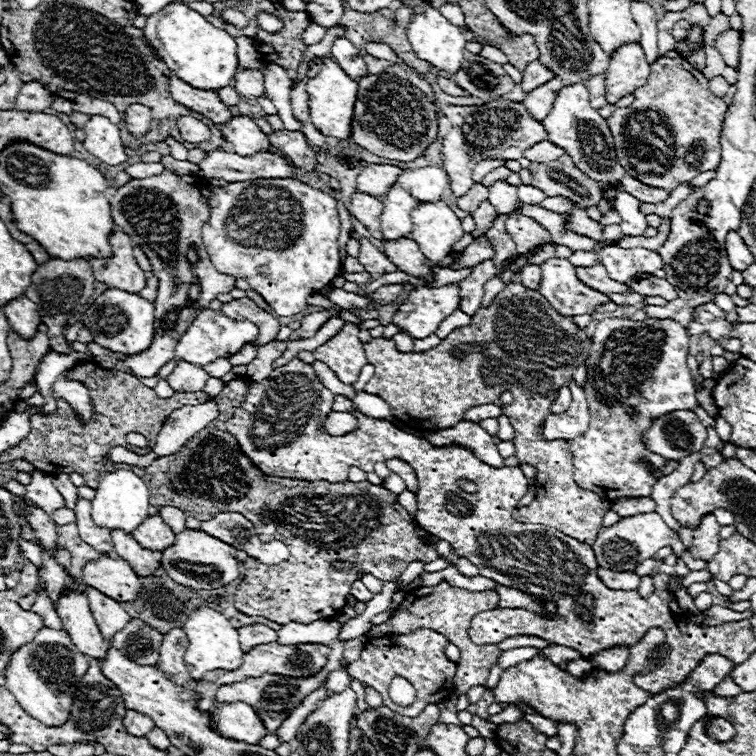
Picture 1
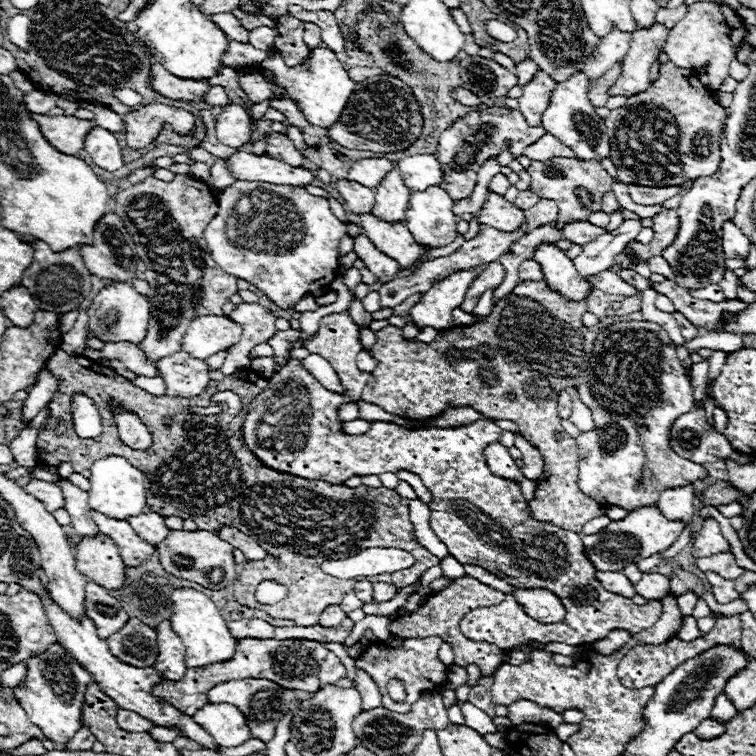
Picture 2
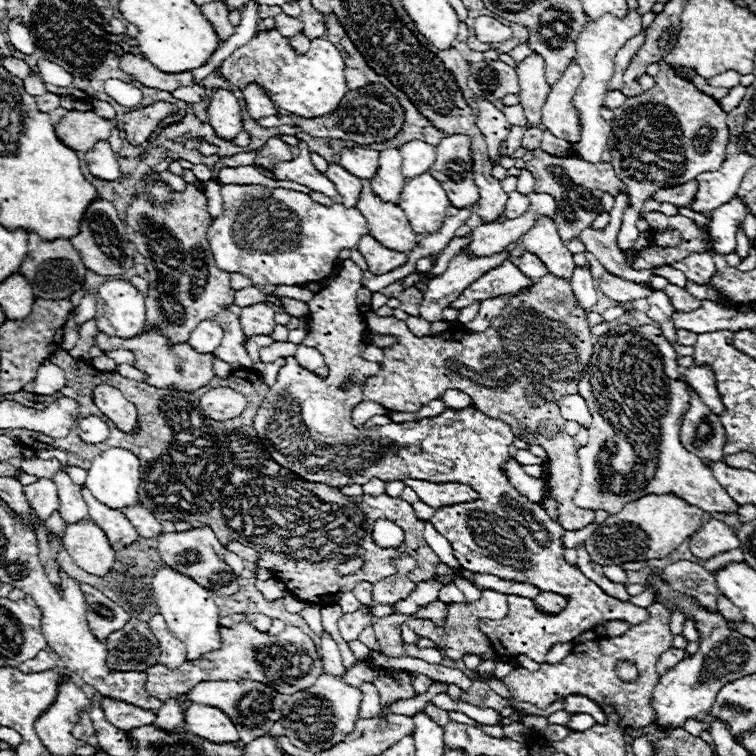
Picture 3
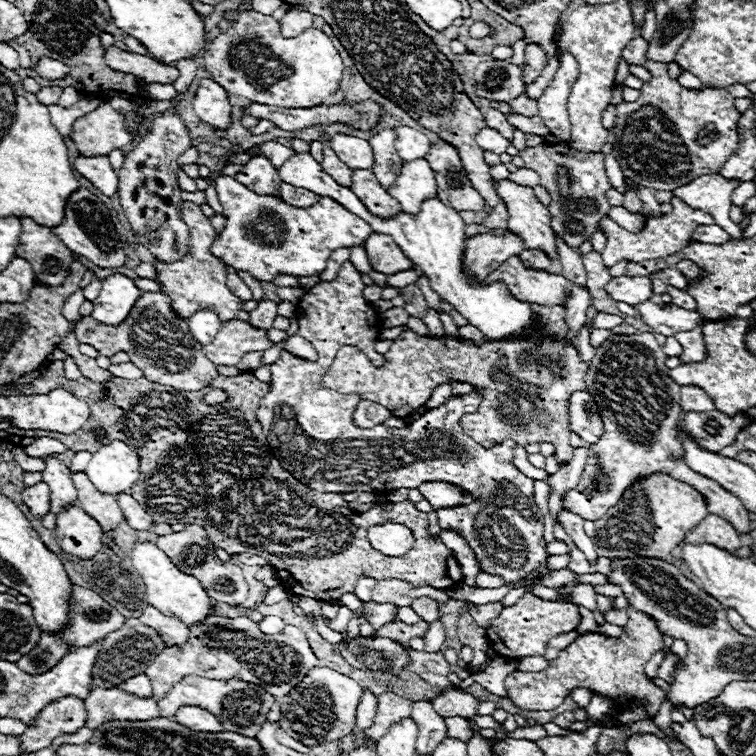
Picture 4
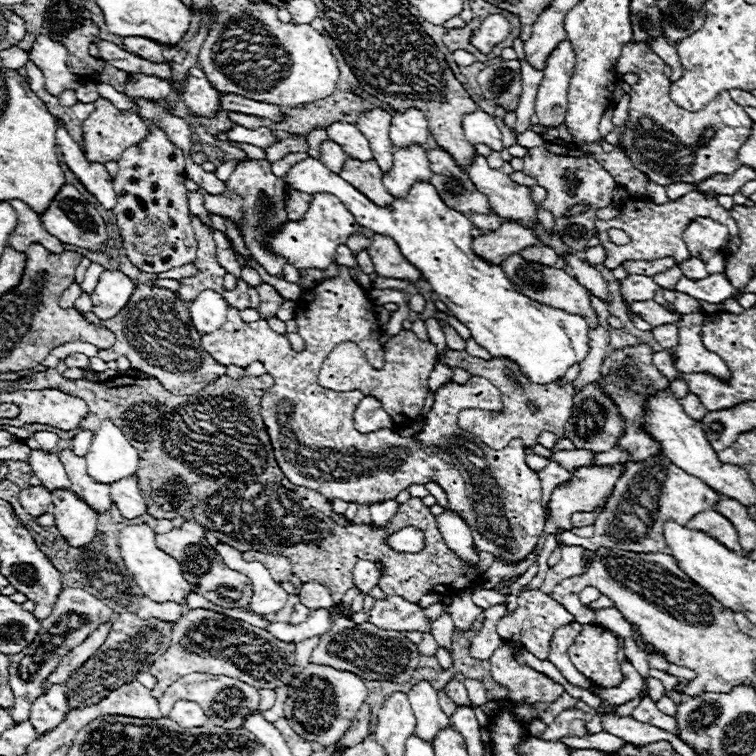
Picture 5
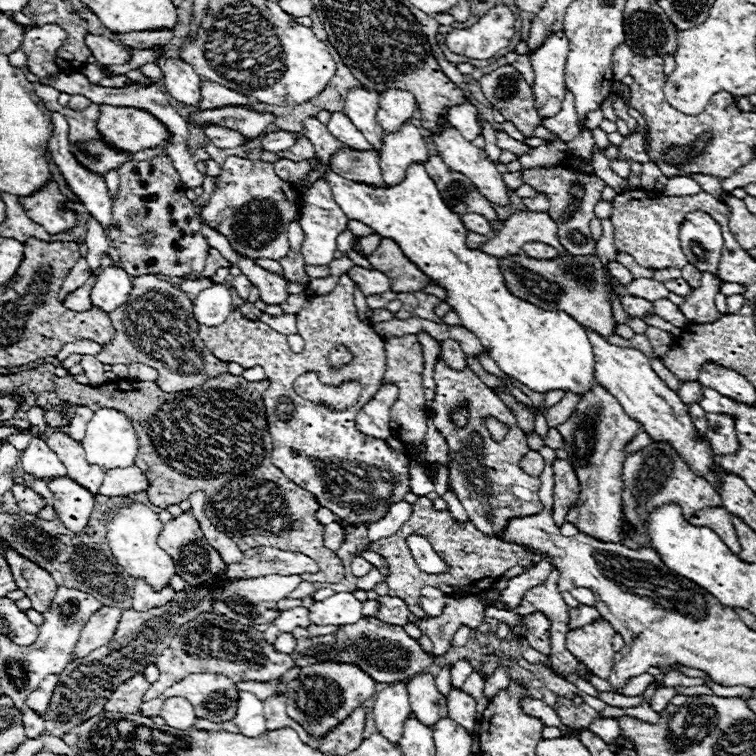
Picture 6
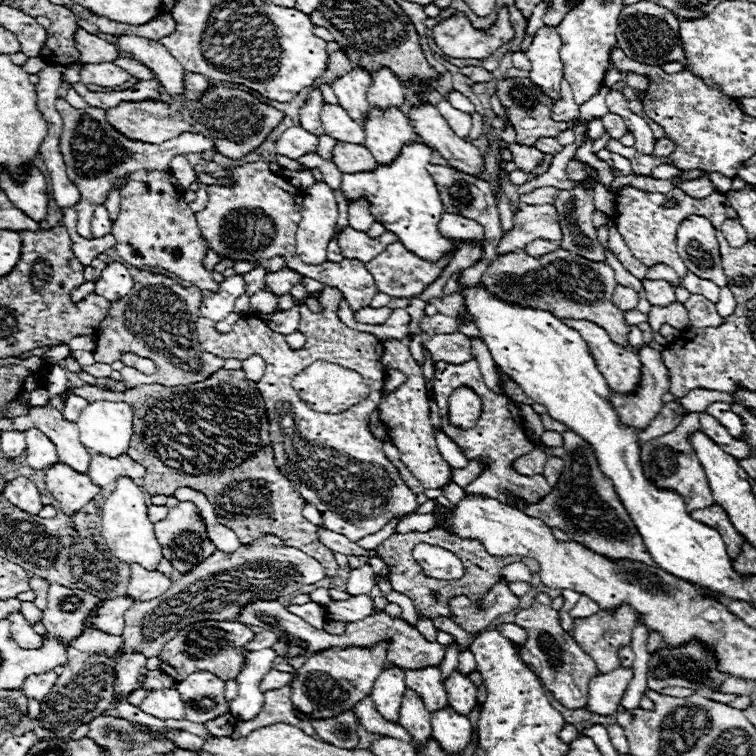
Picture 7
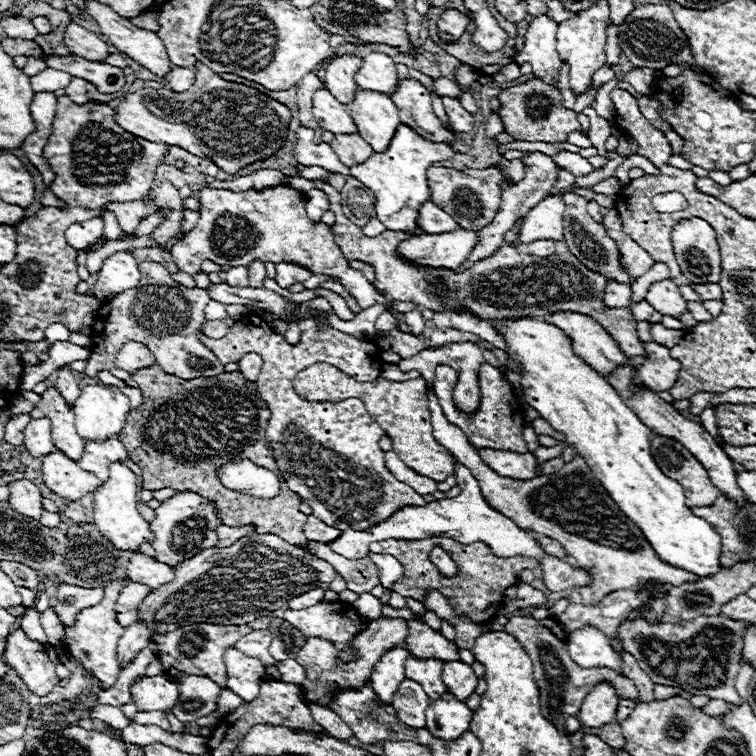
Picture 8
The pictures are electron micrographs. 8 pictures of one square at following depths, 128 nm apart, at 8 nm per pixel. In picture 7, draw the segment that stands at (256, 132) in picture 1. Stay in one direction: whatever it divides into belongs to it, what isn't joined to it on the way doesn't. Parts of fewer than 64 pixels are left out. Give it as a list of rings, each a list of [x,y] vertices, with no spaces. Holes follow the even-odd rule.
[[[118,36],[118,48],[132,54],[134,60],[146,64],[170,96],[180,96],[184,92],[186,70],[160,42],[140,36]]]

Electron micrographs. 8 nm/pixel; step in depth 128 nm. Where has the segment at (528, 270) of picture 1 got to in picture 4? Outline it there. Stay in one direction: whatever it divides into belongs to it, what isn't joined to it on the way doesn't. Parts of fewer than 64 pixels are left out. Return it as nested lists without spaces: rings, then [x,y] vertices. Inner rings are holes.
[[[524,250],[524,252],[518,254],[518,258],[524,262],[526,268],[532,268],[532,270],[548,272],[548,268],[552,266],[552,260],[540,250]]]

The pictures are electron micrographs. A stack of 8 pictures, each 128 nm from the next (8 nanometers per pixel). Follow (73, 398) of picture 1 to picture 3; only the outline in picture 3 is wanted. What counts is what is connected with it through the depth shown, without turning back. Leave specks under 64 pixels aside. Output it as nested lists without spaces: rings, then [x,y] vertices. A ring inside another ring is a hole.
[[[84,296],[78,310],[76,310],[76,316],[74,316],[74,322],[76,326],[82,326],[84,322],[92,320],[96,314],[96,302],[94,302],[94,296]],[[86,416],[78,422],[76,434],[88,444],[98,444],[108,438],[108,426],[98,416]]]

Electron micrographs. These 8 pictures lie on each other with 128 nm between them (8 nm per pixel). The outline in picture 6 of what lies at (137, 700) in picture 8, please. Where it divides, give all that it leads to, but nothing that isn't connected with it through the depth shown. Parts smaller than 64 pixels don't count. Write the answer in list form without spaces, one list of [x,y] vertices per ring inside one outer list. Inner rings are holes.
[[[168,698],[164,702],[164,708],[160,710],[160,716],[168,726],[176,726],[180,730],[188,730],[196,722],[194,706],[186,698]]]

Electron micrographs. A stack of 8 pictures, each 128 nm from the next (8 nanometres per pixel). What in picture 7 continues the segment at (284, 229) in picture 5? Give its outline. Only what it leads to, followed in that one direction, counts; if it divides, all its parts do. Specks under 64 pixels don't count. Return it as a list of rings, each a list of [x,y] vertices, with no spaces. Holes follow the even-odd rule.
[[[324,135],[319,138],[317,154],[325,160],[332,160],[332,149],[335,146],[337,140],[334,138]],[[314,182],[304,190],[304,212],[296,232],[296,252],[308,264],[326,262],[326,250],[334,238],[338,204],[326,182]]]

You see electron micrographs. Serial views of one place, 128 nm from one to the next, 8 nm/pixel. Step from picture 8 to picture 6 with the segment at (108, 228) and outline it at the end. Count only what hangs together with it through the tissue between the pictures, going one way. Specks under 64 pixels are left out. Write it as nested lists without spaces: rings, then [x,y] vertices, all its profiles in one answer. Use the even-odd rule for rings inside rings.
[[[111,170],[104,176],[106,186],[108,188],[110,197],[114,200],[119,188],[119,175],[117,170]]]

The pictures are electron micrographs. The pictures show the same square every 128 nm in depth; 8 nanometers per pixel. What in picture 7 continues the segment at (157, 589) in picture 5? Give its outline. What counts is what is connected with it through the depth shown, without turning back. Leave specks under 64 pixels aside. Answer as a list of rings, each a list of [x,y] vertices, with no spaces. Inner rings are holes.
[[[120,478],[116,490],[104,502],[102,536],[106,538],[112,554],[124,564],[140,564],[146,570],[156,570],[160,560],[164,558],[162,548],[154,536],[154,524],[148,520],[146,494],[132,480]]]

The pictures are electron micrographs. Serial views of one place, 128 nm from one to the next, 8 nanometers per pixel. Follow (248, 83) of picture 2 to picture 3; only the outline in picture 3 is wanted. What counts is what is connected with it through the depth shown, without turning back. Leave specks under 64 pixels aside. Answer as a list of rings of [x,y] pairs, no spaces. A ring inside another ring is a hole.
[[[248,84],[242,92],[244,92],[246,108],[252,114],[252,118],[258,120],[262,116],[272,116],[280,112],[280,108],[276,108],[276,104],[270,100],[270,96],[264,92],[260,84]]]

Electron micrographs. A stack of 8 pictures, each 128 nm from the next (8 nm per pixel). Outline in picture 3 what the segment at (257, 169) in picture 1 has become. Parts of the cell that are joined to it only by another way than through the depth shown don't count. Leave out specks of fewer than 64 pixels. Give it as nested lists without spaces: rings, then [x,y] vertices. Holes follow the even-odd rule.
[[[302,148],[300,156],[290,160],[290,162],[278,162],[272,168],[272,178],[274,180],[292,180],[292,182],[308,186],[310,190],[322,192],[330,198],[338,198],[338,192],[336,192],[334,184],[312,166],[308,148]]]

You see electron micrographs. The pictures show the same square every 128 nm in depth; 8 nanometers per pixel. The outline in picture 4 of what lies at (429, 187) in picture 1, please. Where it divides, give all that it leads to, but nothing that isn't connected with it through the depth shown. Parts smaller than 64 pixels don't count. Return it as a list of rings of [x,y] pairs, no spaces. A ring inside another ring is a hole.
[[[400,126],[394,132],[396,132],[396,150],[400,152],[400,158],[404,162],[426,158],[432,142],[422,132],[412,130],[408,126]]]

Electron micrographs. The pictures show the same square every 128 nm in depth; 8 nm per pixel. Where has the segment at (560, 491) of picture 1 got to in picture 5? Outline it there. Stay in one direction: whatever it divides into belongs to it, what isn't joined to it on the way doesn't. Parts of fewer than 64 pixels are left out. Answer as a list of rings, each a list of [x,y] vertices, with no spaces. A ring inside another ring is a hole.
[[[402,330],[398,336],[386,342],[384,368],[374,370],[366,360],[366,354],[353,342],[343,342],[322,364],[318,384],[336,392],[360,390],[364,396],[374,396],[382,402],[395,425],[410,423],[408,418],[418,418],[428,394],[428,376],[438,362],[436,346],[432,342],[418,340],[410,330]],[[446,350],[444,364],[450,368],[462,368],[472,376],[484,376],[486,380],[492,380],[492,384],[496,384],[496,388],[500,390],[502,410],[499,412],[465,409],[458,416],[459,427],[478,436],[488,448],[500,450],[508,446],[512,438],[520,438],[526,446],[536,444],[542,432],[552,432],[558,438],[566,438],[564,426],[568,422],[568,416],[572,414],[572,398],[576,394],[574,384],[560,386],[558,380],[550,384],[534,384],[520,372],[520,368],[512,360],[496,358],[496,356],[492,360],[482,360],[470,356],[466,350]]]

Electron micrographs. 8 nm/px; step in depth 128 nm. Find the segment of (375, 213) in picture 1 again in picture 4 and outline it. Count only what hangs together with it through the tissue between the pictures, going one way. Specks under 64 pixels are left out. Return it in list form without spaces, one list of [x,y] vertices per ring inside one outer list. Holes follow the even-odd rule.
[[[324,148],[324,160],[322,160],[324,172],[328,172],[338,184],[344,184],[346,188],[352,186],[352,170],[336,156],[332,148]]]

